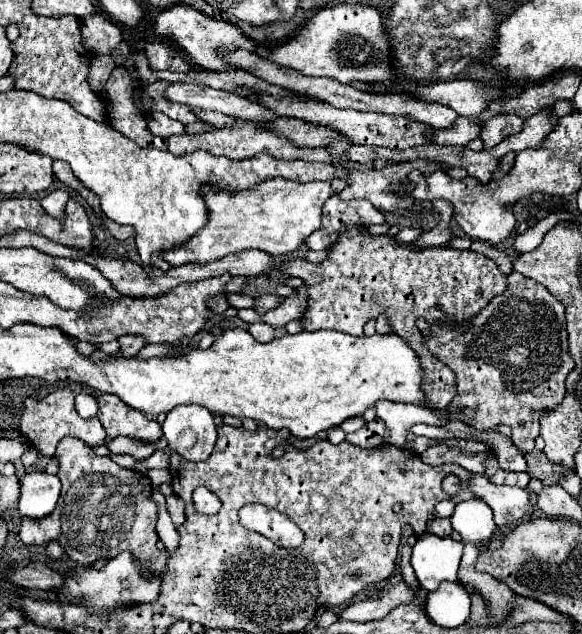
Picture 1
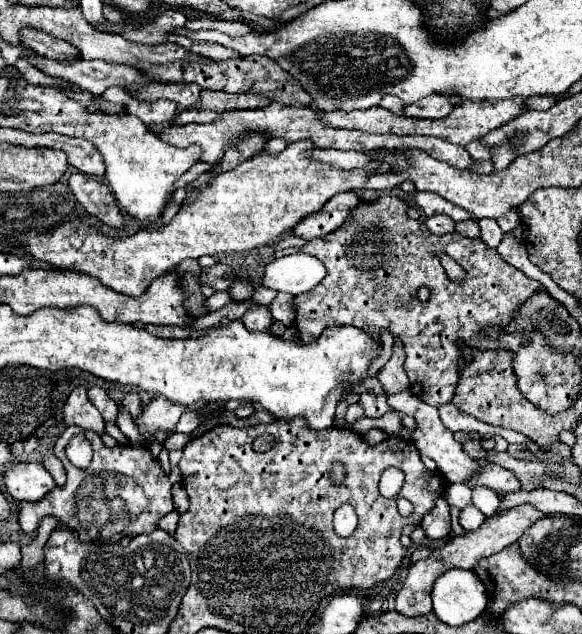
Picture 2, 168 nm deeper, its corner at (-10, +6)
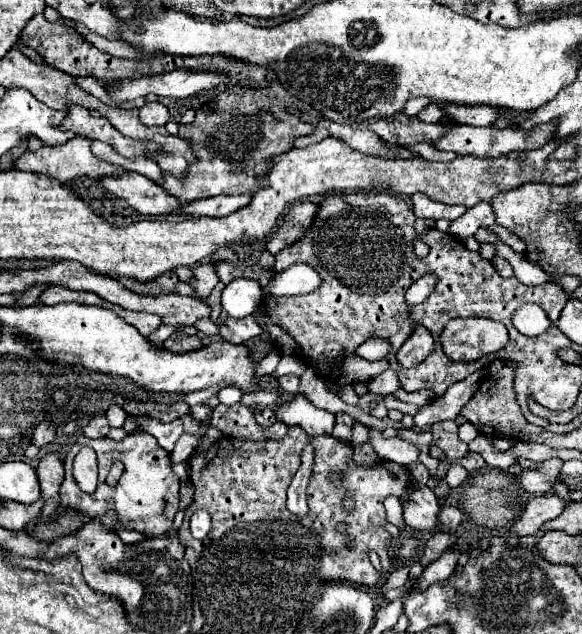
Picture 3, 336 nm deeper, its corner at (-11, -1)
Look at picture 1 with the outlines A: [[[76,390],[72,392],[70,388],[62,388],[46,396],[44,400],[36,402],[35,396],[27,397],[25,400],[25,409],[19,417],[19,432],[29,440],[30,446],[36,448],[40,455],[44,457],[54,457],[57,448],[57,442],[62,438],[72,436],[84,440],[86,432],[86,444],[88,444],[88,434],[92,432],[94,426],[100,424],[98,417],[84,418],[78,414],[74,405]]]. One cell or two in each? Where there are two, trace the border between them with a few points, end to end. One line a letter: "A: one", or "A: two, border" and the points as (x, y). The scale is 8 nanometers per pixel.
A: one

